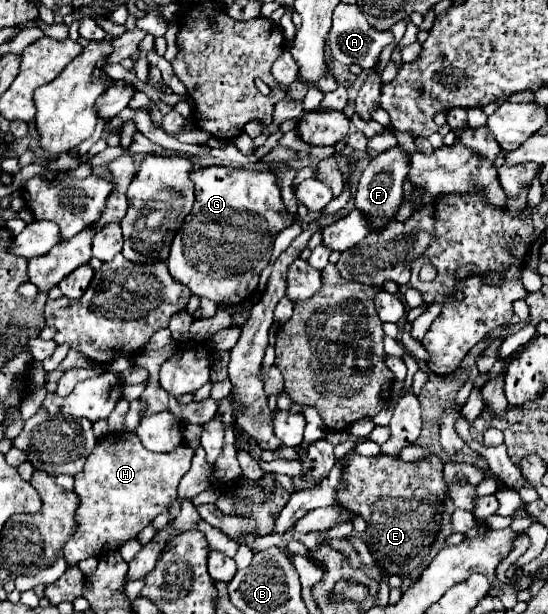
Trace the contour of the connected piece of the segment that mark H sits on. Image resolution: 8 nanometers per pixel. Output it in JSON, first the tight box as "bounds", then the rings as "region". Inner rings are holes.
{"bounds":[63,432,193,566],"region":[[[113,432],[99,438],[85,462],[85,470],[75,476],[75,494],[79,496],[79,508],[75,514],[77,530],[63,548],[63,558],[67,560],[67,566],[77,566],[81,560],[97,556],[97,544],[99,550],[121,548],[123,542],[137,536],[157,514],[165,512],[169,502],[177,498],[177,486],[185,476],[185,472],[189,470],[191,458],[193,458],[193,448],[189,446],[179,446],[177,450],[167,454],[149,452],[141,444],[135,432]]]}

